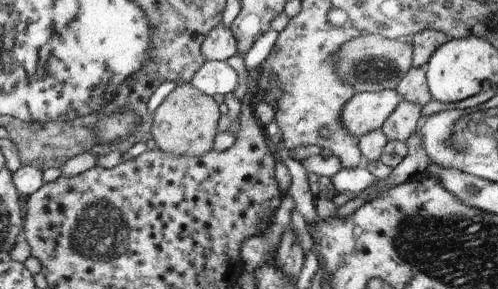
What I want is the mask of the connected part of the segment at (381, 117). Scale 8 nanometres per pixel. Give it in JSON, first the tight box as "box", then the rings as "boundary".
{"box":[343,89,403,138],"boundary":[[[384,89],[373,93],[368,91],[356,93],[344,106],[343,126],[346,127],[348,134],[360,138],[380,129],[402,100],[403,98],[395,89]]]}

